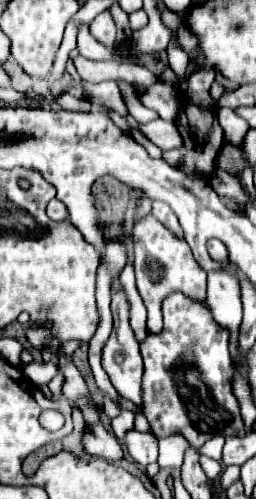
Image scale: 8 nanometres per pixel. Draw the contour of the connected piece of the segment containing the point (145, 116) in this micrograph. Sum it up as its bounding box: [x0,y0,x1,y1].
[117,80,159,123]

